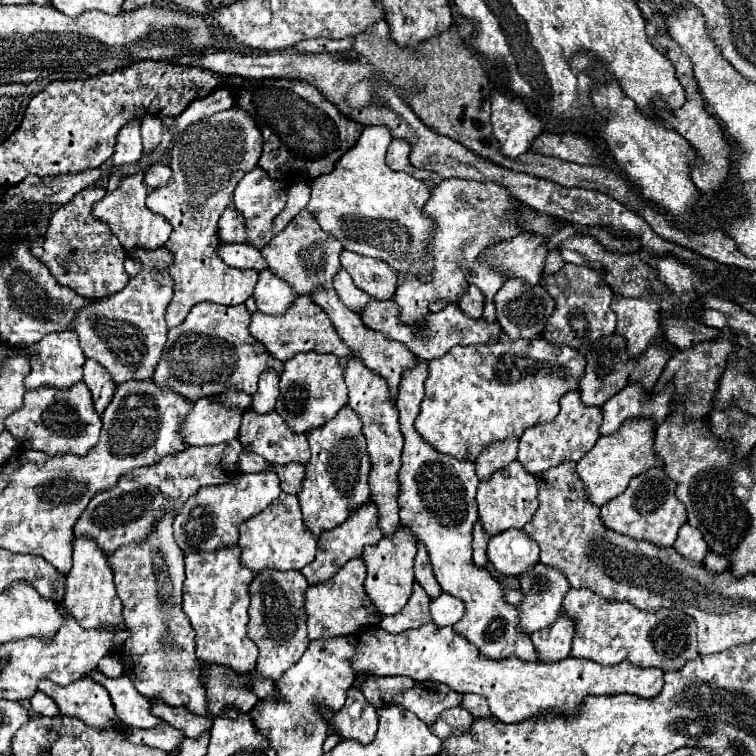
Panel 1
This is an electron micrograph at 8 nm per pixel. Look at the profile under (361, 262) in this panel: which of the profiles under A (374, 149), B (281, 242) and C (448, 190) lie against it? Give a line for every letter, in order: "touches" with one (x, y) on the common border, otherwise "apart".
A: touches (374, 258)
B: touches (339, 258)
C: touches (395, 288)

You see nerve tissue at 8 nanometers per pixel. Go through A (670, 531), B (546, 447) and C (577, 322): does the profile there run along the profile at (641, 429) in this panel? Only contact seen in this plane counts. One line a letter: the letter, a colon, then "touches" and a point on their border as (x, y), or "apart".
A: touches (628, 483)
B: touches (588, 450)
C: apart

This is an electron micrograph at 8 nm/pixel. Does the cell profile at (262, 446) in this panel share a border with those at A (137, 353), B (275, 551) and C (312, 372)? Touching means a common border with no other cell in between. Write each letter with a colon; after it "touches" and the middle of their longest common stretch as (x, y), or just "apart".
A: apart
B: apart
C: touches (288, 425)

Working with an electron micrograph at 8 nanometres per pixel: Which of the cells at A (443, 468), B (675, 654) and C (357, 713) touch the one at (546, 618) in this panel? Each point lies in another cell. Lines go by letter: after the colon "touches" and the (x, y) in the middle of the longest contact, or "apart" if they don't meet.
A: touches (517, 622)
B: touches (563, 598)
C: apart

